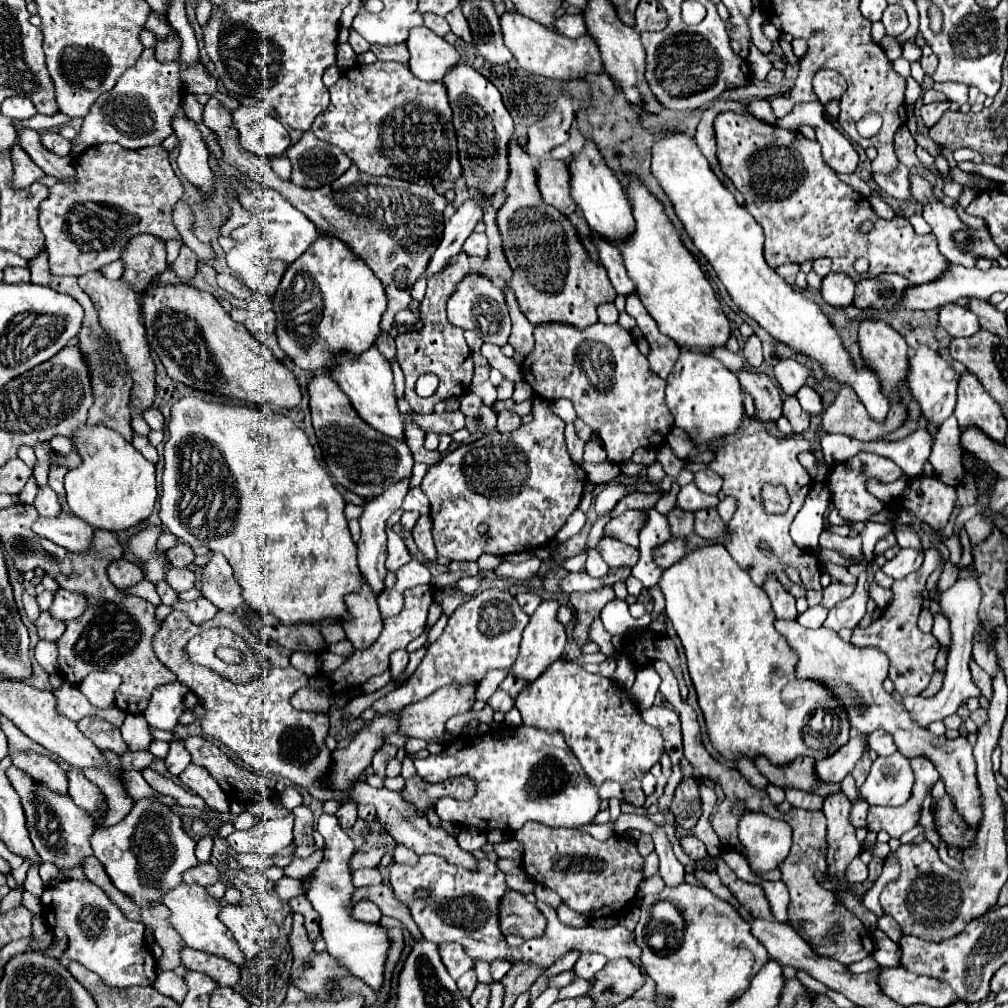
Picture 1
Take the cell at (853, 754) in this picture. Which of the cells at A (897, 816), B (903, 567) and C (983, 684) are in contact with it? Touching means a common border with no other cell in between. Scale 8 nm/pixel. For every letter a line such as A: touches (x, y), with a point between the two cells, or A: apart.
A: apart
B: apart
C: apart

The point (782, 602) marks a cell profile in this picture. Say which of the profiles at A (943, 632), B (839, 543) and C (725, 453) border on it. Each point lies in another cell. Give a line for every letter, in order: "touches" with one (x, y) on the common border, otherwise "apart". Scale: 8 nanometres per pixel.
A: apart
B: apart
C: touches (781, 584)

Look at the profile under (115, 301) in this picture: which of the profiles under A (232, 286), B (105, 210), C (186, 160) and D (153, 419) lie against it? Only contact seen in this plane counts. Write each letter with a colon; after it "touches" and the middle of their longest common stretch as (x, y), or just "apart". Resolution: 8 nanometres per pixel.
A: apart
B: touches (88, 271)
C: apart
D: touches (145, 419)

